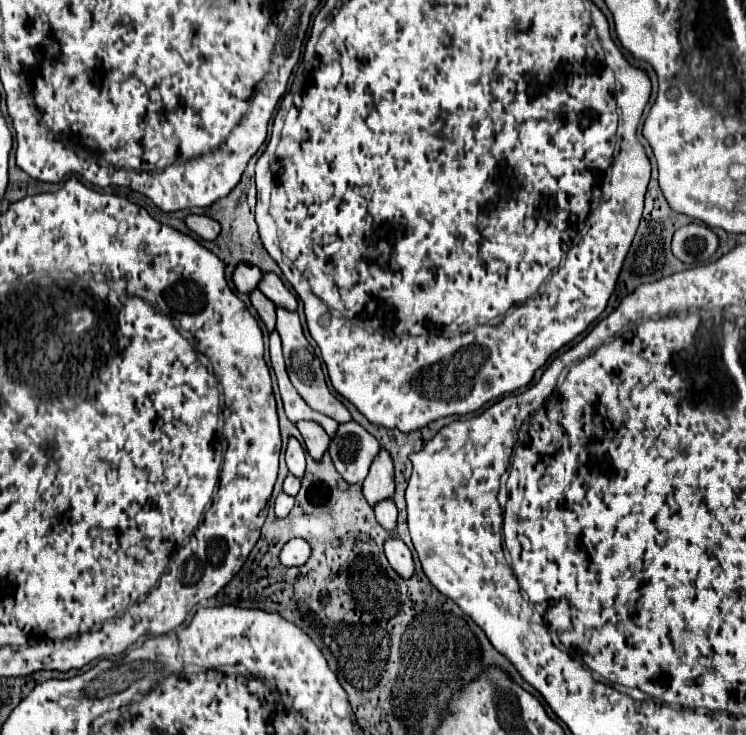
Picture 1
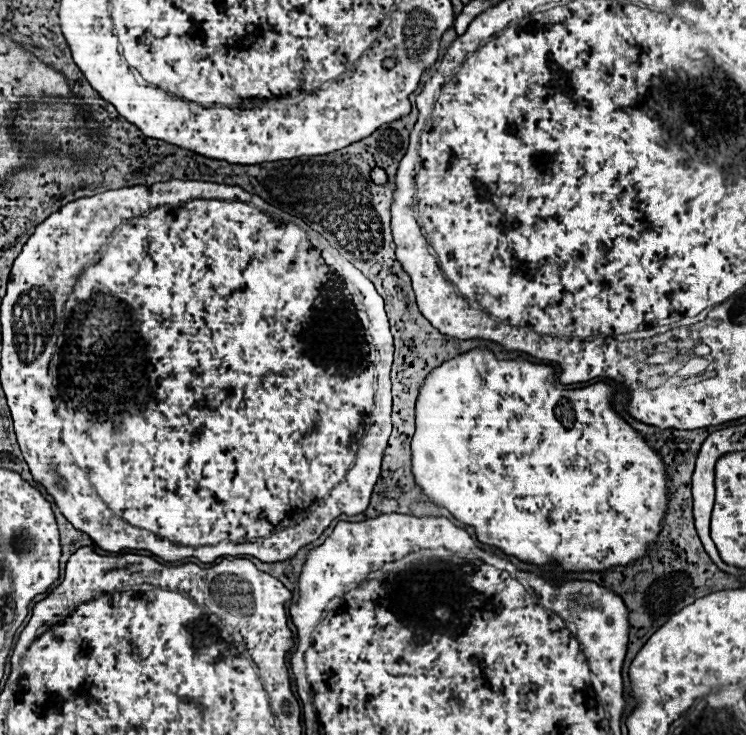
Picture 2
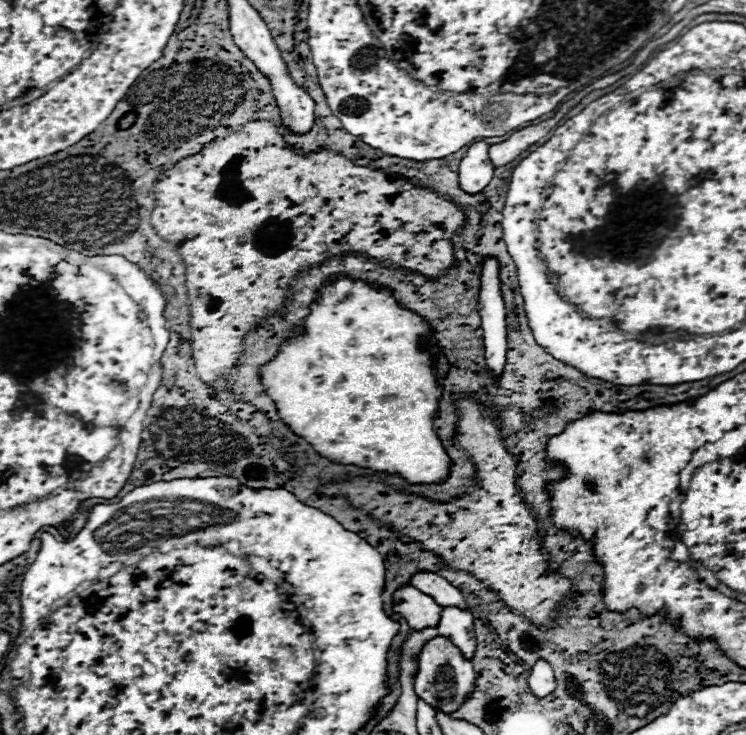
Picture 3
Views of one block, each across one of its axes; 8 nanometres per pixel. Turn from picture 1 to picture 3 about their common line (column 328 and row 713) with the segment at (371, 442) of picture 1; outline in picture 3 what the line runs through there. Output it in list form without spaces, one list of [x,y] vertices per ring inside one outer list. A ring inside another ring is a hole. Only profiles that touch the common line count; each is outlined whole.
[[[438,636],[438,638],[430,640],[420,654],[414,688],[416,688],[418,698],[422,698],[432,708],[438,708],[446,714],[454,714],[466,702],[466,698],[474,692],[476,676],[474,676],[472,664],[462,658],[460,650],[448,638]]]

